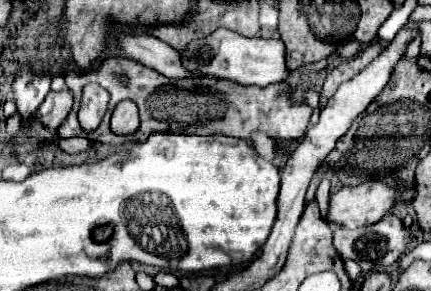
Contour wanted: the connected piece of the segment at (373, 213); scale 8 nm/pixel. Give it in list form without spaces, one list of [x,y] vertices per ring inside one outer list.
[[[365,181],[361,185],[355,187],[341,187],[339,191],[331,193],[329,199],[329,209],[327,215],[323,217],[323,221],[329,223],[337,223],[345,229],[359,229],[359,227],[367,227],[377,223],[389,209],[391,205],[397,201],[397,191],[395,187],[383,183],[383,181]]]

